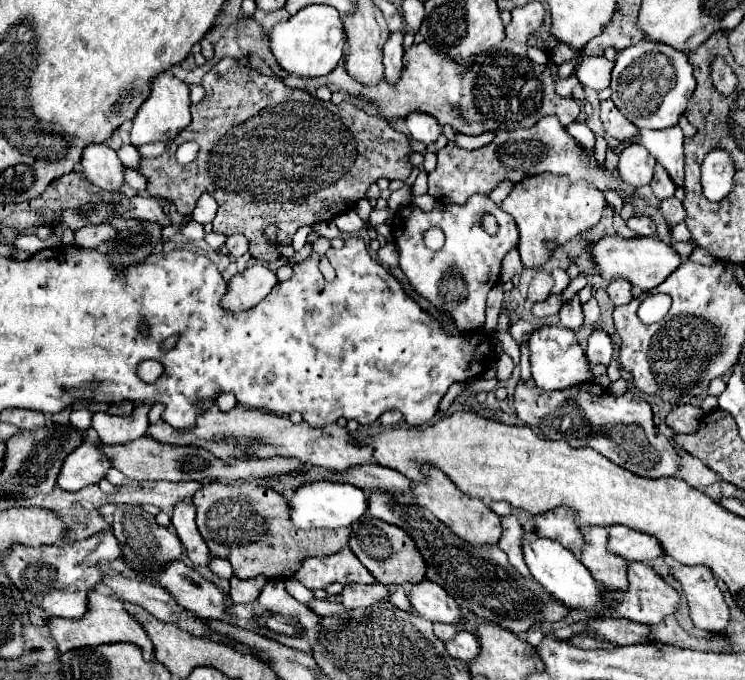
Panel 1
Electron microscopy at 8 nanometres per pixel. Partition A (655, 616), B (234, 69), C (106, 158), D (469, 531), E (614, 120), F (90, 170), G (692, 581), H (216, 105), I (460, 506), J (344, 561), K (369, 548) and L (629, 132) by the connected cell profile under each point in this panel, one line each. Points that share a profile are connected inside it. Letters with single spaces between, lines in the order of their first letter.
A
B H
C F
D I
E L
G
J
K

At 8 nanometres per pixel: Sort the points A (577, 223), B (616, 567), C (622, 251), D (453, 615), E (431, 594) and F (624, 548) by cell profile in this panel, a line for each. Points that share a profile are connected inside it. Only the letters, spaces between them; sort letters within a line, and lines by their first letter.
A
B
C
D E
F

